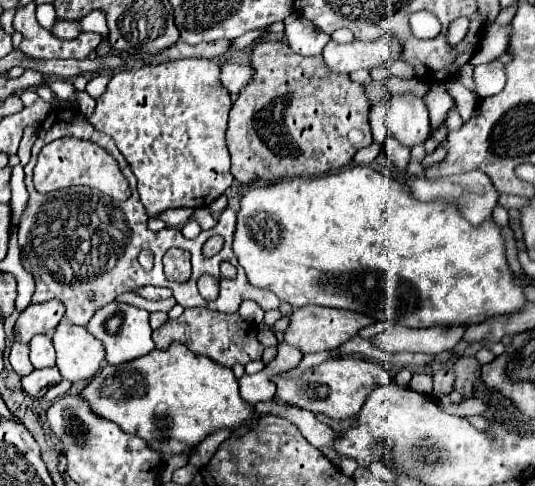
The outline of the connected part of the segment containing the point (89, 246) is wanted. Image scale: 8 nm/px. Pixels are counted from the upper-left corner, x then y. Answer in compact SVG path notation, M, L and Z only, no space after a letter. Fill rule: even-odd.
M56 107L56 109L50 111L46 121L38 129L38 139L32 147L32 161L24 167L24 172L25 185L30 193L30 201L28 201L28 209L22 215L22 221L18 225L18 243L20 243L20 249L22 249L22 265L24 265L26 271L30 271L34 275L34 281L36 281L36 291L34 291L32 303L42 303L42 301L48 301L48 299L62 301L64 307L66 307L66 319L70 319L74 325L88 325L92 315L100 307L114 301L116 295L126 293L126 291L134 291L136 287L142 287L142 285L172 289L176 303L182 305L184 309L188 309L188 307L208 307L212 311L236 313L240 303L246 301L246 299L256 301L264 311L278 309L280 299L266 289L254 289L246 281L246 273L238 265L238 261L236 261L236 257L230 249L234 225L236 225L236 211L232 207L226 207L220 213L216 227L212 227L210 231L202 231L196 239L186 239L180 233L180 229L162 229L158 233L148 231L146 229L146 223L148 223L146 211L142 209L142 203L138 199L136 177L130 171L128 161L122 157L116 143L108 135L96 131L80 111L68 109L68 107ZM68 135L92 139L116 157L122 173L126 175L126 179L130 181L130 187L132 187L132 197L128 201L114 201L114 199L106 197L104 193L100 193L96 189L88 189L88 187L54 191L54 193L48 193L48 195L40 195L38 191L34 191L33 168L36 165L36 157L38 157L40 149L44 145L48 145L50 141L60 139L60 137L68 137ZM214 235L224 237L224 247L216 257L206 259L206 257L202 257L202 245L204 245L206 239L210 239ZM172 247L186 249L192 255L192 279L188 283L172 283L164 277L162 257L164 257L164 251L168 251ZM142 249L150 249L154 253L154 257L156 257L154 267L158 269L158 275L150 275L148 271L144 271L140 267L136 257ZM222 261L228 261L228 263L236 265L238 275L234 279L222 279L220 275L220 263ZM202 275L210 275L210 277L218 279L218 287L220 287L218 299L206 301L200 295L196 283Z

